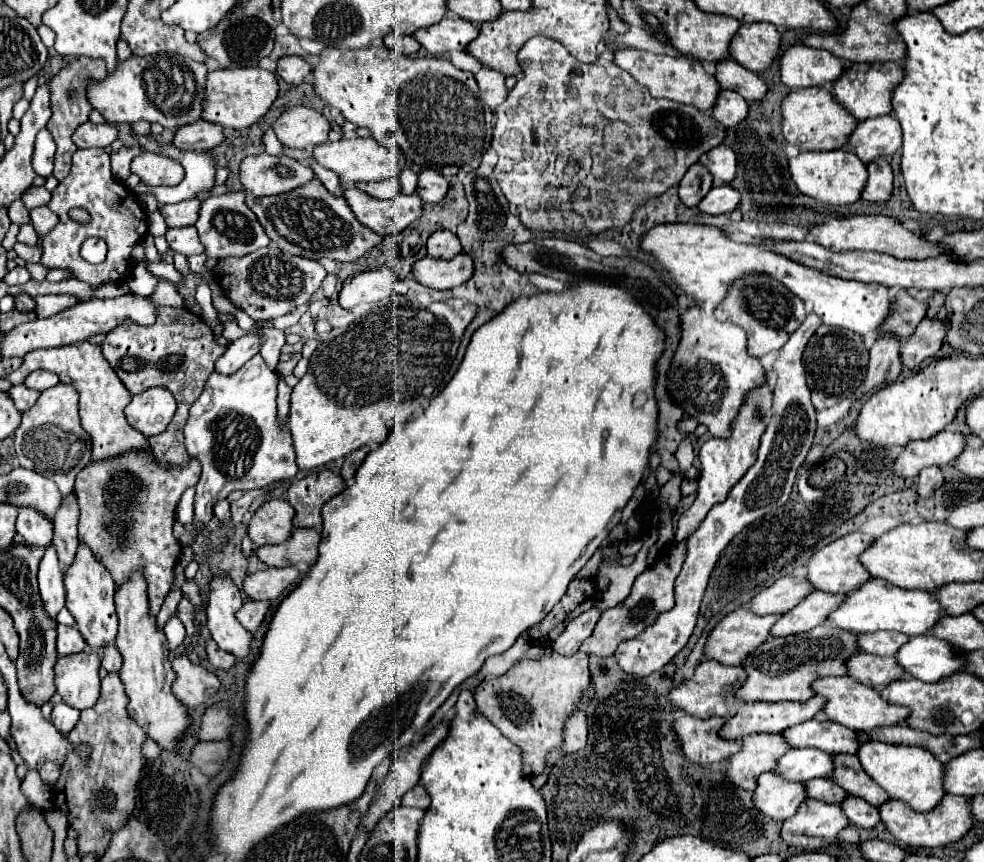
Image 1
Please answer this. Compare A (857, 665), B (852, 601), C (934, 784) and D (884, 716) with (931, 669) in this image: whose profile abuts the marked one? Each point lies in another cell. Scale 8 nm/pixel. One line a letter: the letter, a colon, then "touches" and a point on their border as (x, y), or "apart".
A: touches (901, 665)
B: touches (920, 635)
C: apart
D: apart

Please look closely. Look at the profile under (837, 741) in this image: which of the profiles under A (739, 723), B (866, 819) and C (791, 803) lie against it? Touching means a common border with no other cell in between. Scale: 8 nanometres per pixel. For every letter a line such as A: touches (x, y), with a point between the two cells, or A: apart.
A: touches (797, 723)
B: apart
C: apart

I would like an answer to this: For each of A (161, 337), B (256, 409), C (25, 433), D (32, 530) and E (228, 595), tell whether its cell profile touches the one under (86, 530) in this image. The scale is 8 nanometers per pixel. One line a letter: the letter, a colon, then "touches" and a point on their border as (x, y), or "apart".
A: touches (165, 465)
B: touches (201, 468)
C: touches (76, 475)
D: apart
E: apart

